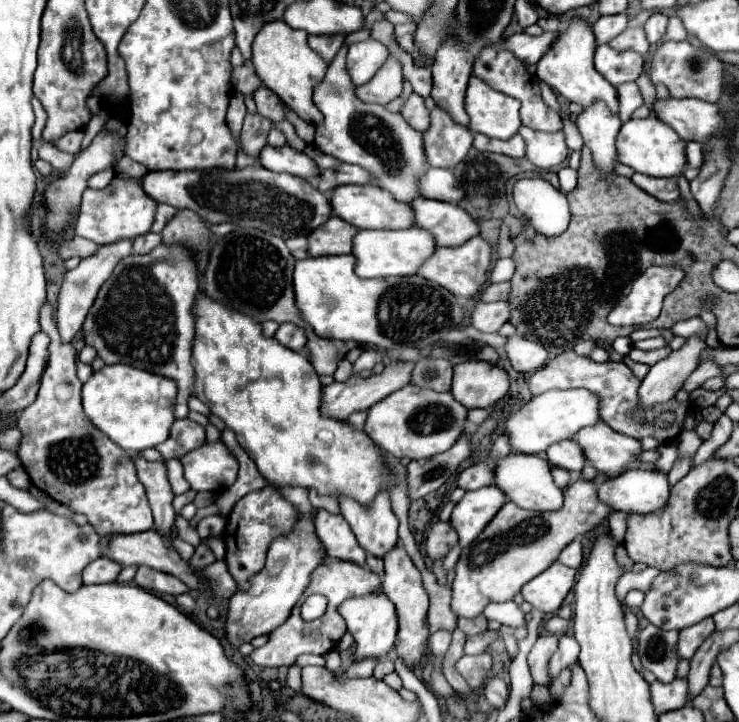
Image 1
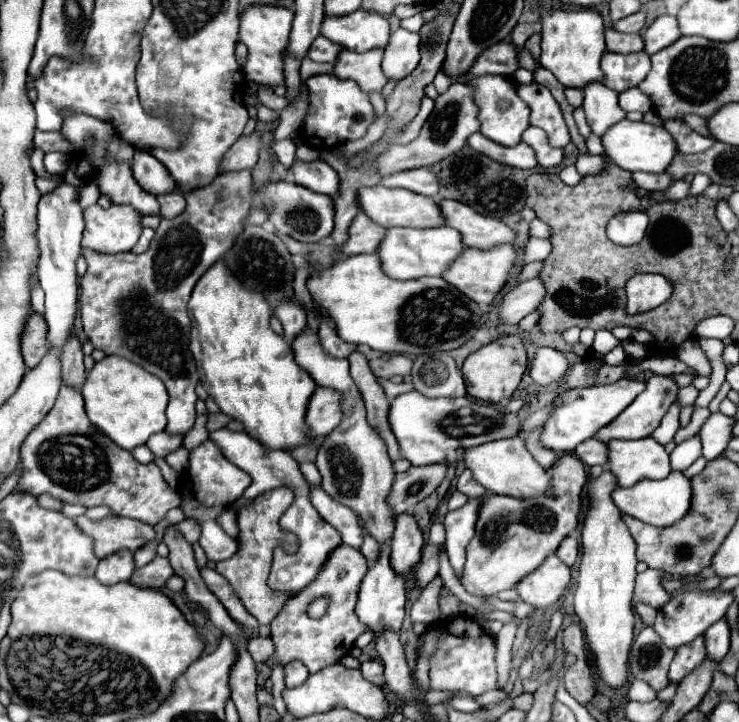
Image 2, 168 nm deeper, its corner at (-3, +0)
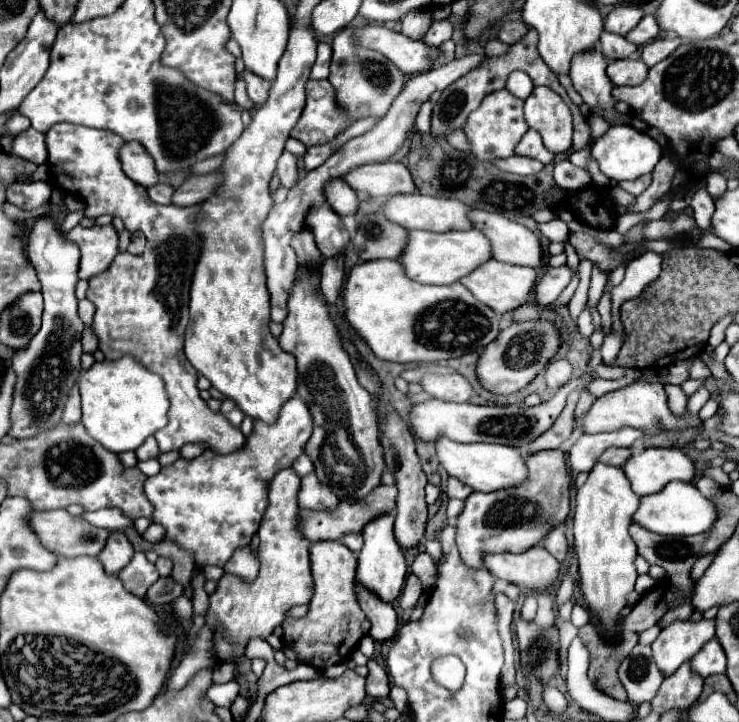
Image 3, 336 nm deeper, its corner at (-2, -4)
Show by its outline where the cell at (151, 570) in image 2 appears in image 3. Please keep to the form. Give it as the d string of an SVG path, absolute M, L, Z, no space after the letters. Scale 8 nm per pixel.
M138 551L138 553L134 553L132 561L120 571L118 577L122 579L124 587L130 593L134 593L136 597L144 597L146 591L150 589L150 585L156 583L160 575L158 575L156 567L146 559L146 555L142 551Z

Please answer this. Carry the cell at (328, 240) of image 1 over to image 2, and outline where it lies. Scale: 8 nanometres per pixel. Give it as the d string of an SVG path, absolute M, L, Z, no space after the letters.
M363 211L355 217L349 229L349 241L339 249L343 255L359 255L359 253L377 253L383 237L385 227L371 221Z

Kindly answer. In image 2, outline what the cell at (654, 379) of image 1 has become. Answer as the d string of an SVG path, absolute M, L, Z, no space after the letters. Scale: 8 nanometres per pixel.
M655 375L655 377L647 379L647 389L615 421L611 421L609 425L601 427L593 437L605 443L605 441L611 441L611 439L643 439L643 437L653 435L653 431L659 427L663 415L667 413L669 405L675 401L677 389L679 387L675 385L675 381L671 377Z

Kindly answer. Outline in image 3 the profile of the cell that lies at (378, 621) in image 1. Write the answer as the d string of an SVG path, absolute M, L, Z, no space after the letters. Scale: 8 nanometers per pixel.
M382 515L376 521L370 521L362 529L364 547L358 555L358 569L356 569L356 581L364 585L364 589L368 589L370 593L376 593L376 597L380 597L384 603L392 603L400 597L404 577L406 577L404 553L394 539L392 525L394 525L394 515Z

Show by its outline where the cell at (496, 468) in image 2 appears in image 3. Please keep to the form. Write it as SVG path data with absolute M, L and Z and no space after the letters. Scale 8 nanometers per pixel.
M440 437L436 441L436 453L438 453L440 465L444 465L444 469L452 477L470 485L474 491L492 493L492 491L508 489L510 485L522 485L528 479L528 467L524 465L524 451L522 449L512 449L508 445L492 443L462 444Z

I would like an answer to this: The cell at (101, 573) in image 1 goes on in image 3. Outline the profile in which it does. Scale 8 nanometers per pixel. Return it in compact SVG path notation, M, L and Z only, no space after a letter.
M114 531L114 533L110 533L108 543L100 551L98 559L104 567L104 571L108 571L110 575L118 575L120 569L124 569L128 565L132 555L134 555L134 547L126 539L126 535L122 531Z

